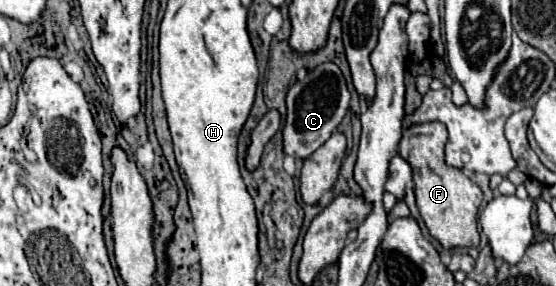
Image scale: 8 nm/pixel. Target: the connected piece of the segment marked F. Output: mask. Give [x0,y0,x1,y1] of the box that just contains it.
[400,123,482,249]

